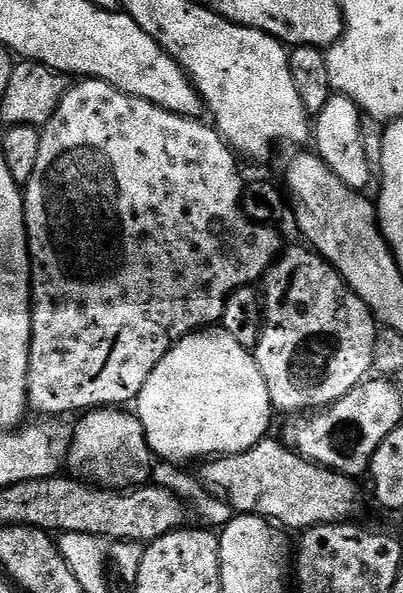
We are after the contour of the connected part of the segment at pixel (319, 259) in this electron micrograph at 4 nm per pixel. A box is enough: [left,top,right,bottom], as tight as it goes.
[253,246,377,417]

